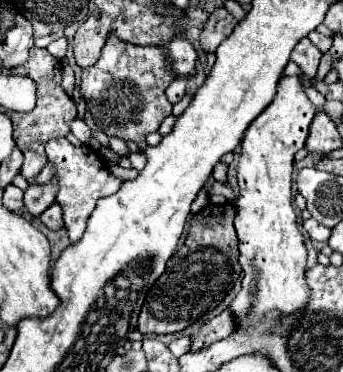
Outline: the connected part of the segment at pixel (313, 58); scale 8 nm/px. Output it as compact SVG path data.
M305 37L305 39L301 39L301 41L295 45L295 49L293 49L293 53L291 53L291 61L295 61L297 65L301 65L303 73L307 73L307 75L313 79L315 73L317 73L317 65L319 65L321 55L323 55L323 53L317 49L317 45L313 45L313 43L309 41L309 37Z

